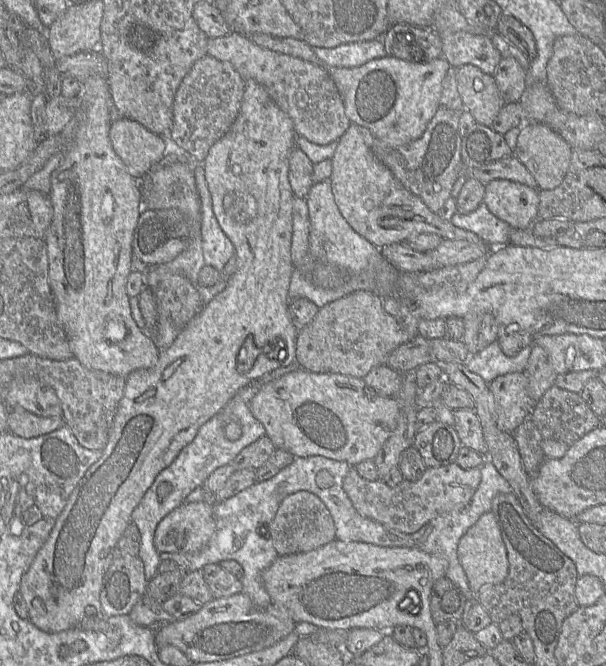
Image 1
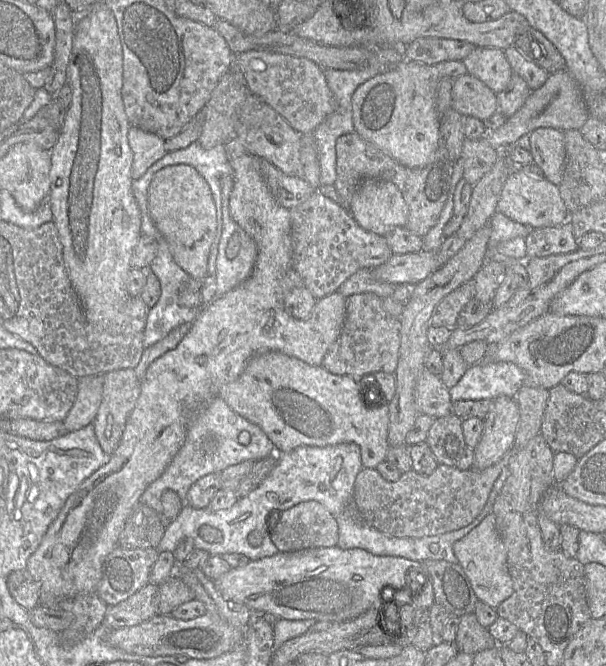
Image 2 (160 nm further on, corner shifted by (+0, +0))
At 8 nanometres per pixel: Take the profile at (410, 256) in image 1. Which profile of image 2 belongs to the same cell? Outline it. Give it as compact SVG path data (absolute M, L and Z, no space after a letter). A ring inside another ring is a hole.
M318 190L289 210L293 267L317 300L337 292L341 284L359 269L375 268L392 256L384 236L363 229L346 208L323 196Z

